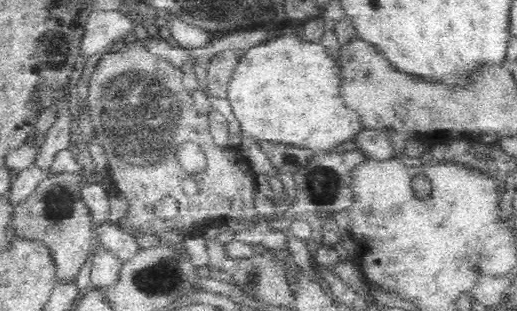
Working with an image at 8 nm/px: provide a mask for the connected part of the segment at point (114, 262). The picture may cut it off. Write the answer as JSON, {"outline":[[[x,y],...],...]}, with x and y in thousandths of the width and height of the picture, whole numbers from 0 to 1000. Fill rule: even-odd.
{"outline":[[[197,788],[180,801],[178,833],[176,923],[188,929],[219,920],[228,904],[238,842]]]}

